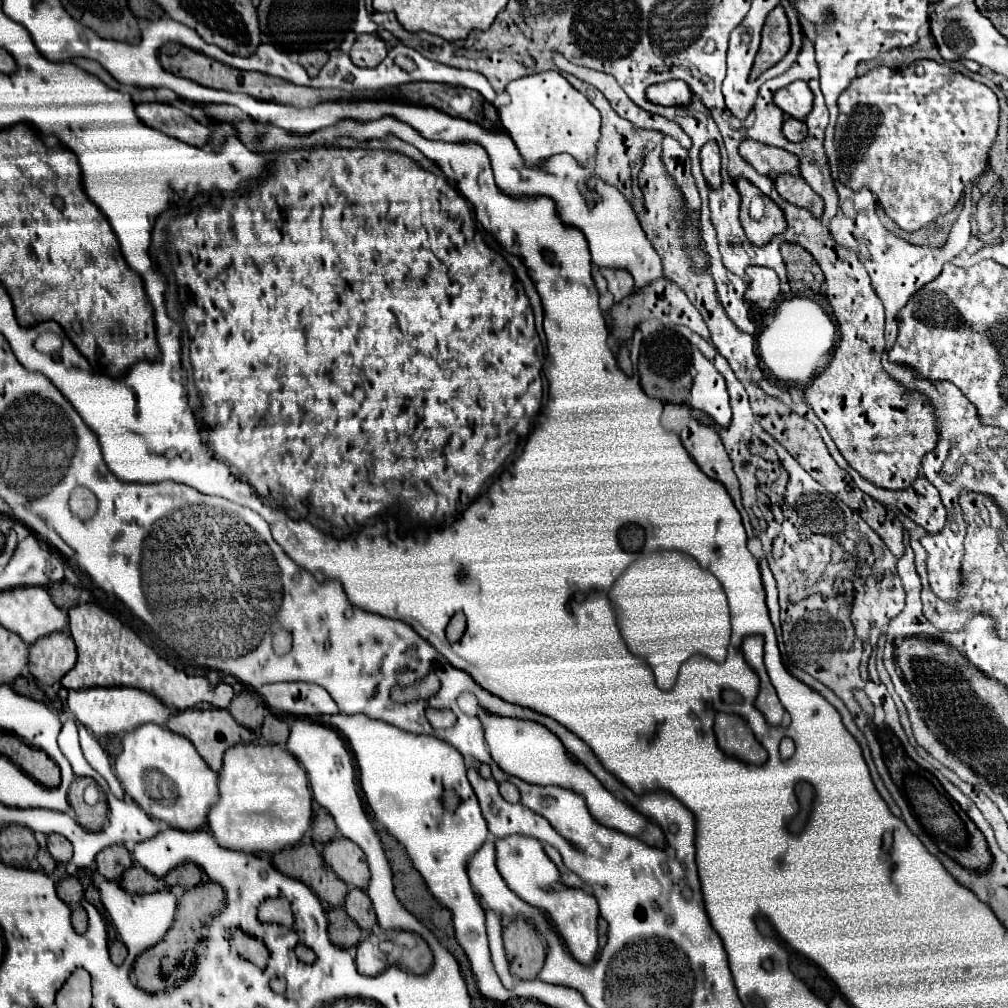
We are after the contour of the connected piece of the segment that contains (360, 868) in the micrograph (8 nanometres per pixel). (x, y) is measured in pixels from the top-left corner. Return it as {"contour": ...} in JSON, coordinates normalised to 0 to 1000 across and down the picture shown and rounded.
{"contour":[[[332,830],[320,840],[322,856],[338,870],[338,874],[358,882],[362,882],[366,876],[366,862],[360,850],[360,844],[348,832]]]}

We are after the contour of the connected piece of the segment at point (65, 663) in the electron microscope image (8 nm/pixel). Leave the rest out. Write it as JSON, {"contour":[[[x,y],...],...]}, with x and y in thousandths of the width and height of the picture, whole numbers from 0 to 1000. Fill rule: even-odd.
{"contour":[[[66,626],[45,630],[29,642],[29,666],[43,680],[53,680],[61,676],[64,666],[72,664],[74,656],[74,638]]]}

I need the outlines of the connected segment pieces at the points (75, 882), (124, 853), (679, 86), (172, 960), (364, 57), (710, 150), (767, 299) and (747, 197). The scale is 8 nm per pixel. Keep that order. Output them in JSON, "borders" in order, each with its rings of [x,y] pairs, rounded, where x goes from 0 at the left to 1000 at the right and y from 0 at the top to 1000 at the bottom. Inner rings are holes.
{"borders":[[[[64,870],[57,876],[57,888],[64,892],[64,896],[78,896],[82,892],[82,880],[76,870]]],[[[112,838],[98,844],[94,856],[96,856],[96,864],[108,874],[112,874],[112,872],[118,872],[120,866],[132,858],[132,852],[122,838]]],[[[658,80],[642,88],[642,98],[654,104],[684,104],[686,88],[680,80]]],[[[211,874],[197,876],[197,880],[189,880],[184,884],[184,888],[178,892],[174,914],[172,914],[172,920],[168,922],[164,934],[142,943],[134,953],[136,977],[142,983],[158,985],[158,983],[174,979],[174,975],[178,971],[184,971],[184,967],[193,951],[193,936],[201,930],[201,920],[205,918],[205,914],[221,902],[221,896],[223,896],[221,880],[211,876]]],[[[358,33],[352,37],[352,43],[350,43],[346,55],[348,55],[348,61],[356,66],[372,66],[382,59],[384,47],[376,35]]],[[[703,140],[695,148],[695,168],[701,178],[701,182],[707,188],[713,188],[717,178],[715,178],[715,156],[713,156],[713,146],[709,140]]],[[[743,265],[743,287],[739,291],[739,297],[745,301],[753,301],[757,307],[763,307],[765,301],[773,293],[773,275],[763,265]]],[[[731,178],[729,184],[735,191],[735,223],[747,243],[757,243],[767,233],[779,229],[779,213],[771,201],[761,193],[755,193],[755,189],[751,189],[747,182],[741,182],[741,178]]]]}

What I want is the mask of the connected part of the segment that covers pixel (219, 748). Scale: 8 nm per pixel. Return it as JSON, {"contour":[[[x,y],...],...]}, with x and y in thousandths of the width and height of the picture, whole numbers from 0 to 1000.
{"contour":[[[188,703],[188,705],[176,705],[168,711],[168,723],[172,727],[178,727],[182,731],[186,731],[188,735],[191,735],[195,747],[203,753],[203,757],[211,763],[211,765],[217,765],[217,759],[215,755],[219,753],[221,745],[235,739],[235,737],[247,737],[251,735],[251,725],[247,725],[245,721],[239,721],[229,709],[225,703]]]}

